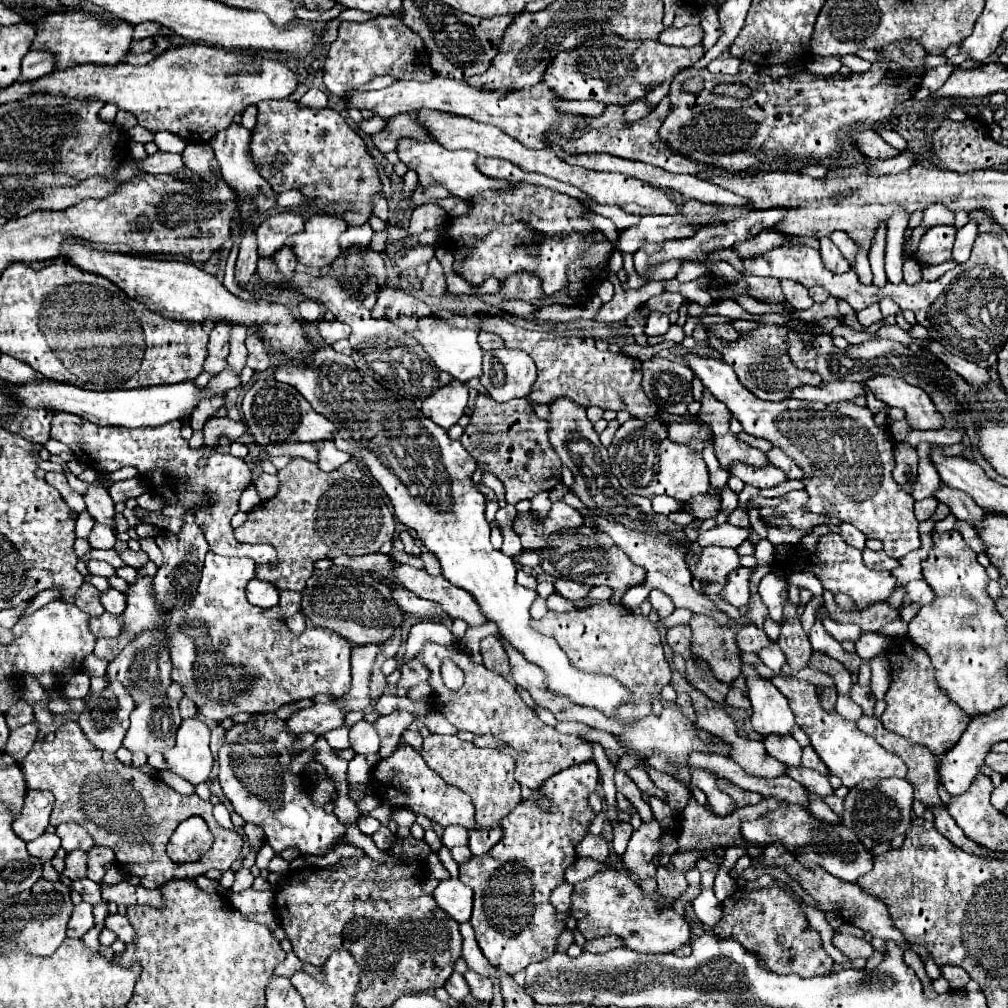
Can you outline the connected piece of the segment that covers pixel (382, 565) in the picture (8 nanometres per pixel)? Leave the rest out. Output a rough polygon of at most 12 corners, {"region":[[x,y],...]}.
{"region":[[340,556],[336,566],[356,570],[376,570],[378,576],[392,574],[390,556]]}

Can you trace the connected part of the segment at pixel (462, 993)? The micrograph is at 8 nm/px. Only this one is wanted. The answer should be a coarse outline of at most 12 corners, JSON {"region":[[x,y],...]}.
{"region":[[458,972],[444,984],[454,1000],[462,1002],[470,992],[464,976]]}

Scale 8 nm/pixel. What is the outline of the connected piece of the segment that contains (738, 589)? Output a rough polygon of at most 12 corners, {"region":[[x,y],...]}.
{"region":[[754,568],[734,570],[720,598],[736,608],[748,602],[748,580]]}

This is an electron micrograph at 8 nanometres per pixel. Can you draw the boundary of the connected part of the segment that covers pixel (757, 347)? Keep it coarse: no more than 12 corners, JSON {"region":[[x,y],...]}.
{"region":[[764,324],[738,342],[708,336],[758,398],[820,382],[784,350],[788,328]]}

